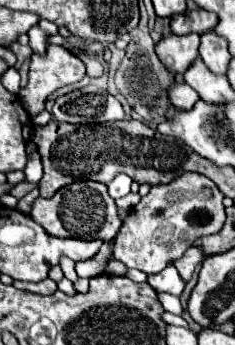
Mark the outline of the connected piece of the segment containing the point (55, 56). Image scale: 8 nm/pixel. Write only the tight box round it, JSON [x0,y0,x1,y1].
[19,45,85,118]

